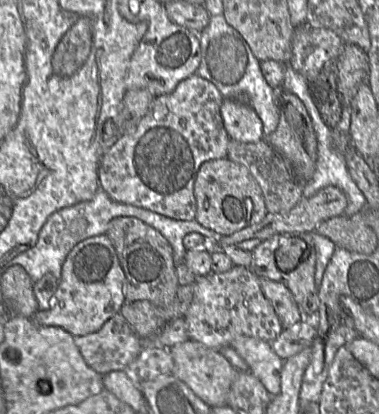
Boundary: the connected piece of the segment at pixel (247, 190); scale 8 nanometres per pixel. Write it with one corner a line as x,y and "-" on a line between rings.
228,157
204,162
194,181
196,220
219,237
229,236
246,226
260,222
267,214
263,194
250,171

